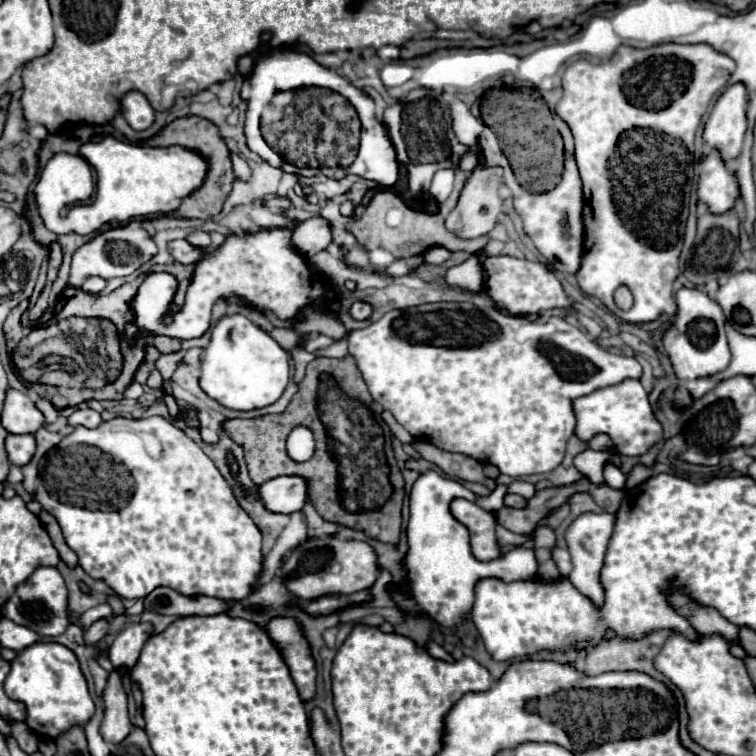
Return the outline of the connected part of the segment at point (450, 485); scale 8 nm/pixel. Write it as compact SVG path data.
M428 470L418 476L410 492L410 520L406 528L408 536L408 554L406 554L406 568L408 568L408 582L410 582L410 596L394 592L394 600L400 604L402 610L426 612L432 618L438 618L442 626L456 628L470 612L474 602L474 586L484 578L500 578L504 582L526 580L532 578L538 570L538 560L534 548L512 548L506 556L480 562L470 552L468 528L460 524L452 512L450 502L454 498L480 498L474 492L466 490L460 482L440 476L434 470Z

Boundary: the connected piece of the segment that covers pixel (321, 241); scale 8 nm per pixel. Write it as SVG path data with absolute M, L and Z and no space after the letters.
M314 216L310 220L296 224L292 242L304 256L314 256L316 252L324 250L332 242L330 222L322 216Z

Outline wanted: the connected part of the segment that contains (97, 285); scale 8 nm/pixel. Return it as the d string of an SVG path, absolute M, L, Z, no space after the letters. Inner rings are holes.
M98 276L88 278L88 280L84 282L84 286L82 286L82 290L84 290L84 292L90 292L90 294L100 294L104 288L106 288L106 280L104 280L104 278L98 278Z

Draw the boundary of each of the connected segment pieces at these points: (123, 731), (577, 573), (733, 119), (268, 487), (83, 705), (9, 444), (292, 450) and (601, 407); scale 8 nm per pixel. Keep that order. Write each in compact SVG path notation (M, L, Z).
M116 670L110 674L108 686L104 690L104 720L100 724L100 734L106 742L120 744L130 734L130 720L128 720L128 708L126 708L126 694L122 688L122 670Z
M586 512L586 514L580 514L566 528L566 534L564 534L568 552L570 552L572 564L574 564L568 578L570 578L570 582L574 582L574 586L578 590L582 590L582 594L590 594L590 598L594 598L594 602L602 602L602 586L598 586L598 574L602 570L602 562L604 562L604 554L606 554L612 530L614 530L614 514Z
M742 82L732 84L718 98L704 126L704 142L714 146L722 154L722 158L726 158L726 162L736 158L742 150L742 140L748 126L746 106L746 86Z
M278 476L264 482L258 494L270 512L292 514L302 510L308 498L308 482L302 476Z
M36 642L22 650L4 680L4 692L26 704L26 724L42 738L56 738L74 724L86 724L94 714L94 702L74 652L56 642Z
M8 434L6 438L6 452L12 464L16 466L24 466L32 460L34 452L36 452L36 440L32 434Z
M306 426L292 428L288 440L286 440L286 452L292 460L304 462L310 460L314 454L314 434Z
M626 380L614 386L598 388L588 396L582 396L572 402L572 410L576 416L576 430L574 434L588 442L596 434L608 434L618 454L624 456L642 456L654 444L662 440L662 424L658 422L652 404L648 402L648 392L642 388L640 380Z

